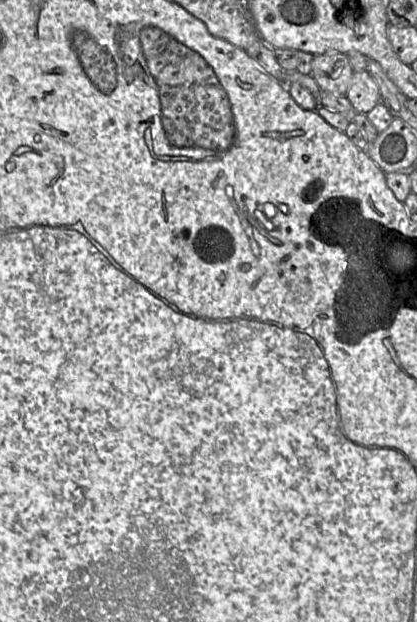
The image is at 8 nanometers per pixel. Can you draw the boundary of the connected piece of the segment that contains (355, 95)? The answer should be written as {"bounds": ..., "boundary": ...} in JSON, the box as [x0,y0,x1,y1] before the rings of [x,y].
{"bounds":[346,71,381,114],"boundary":[[[367,71],[353,73],[346,97],[356,112],[364,114],[381,102],[379,87]]]}

